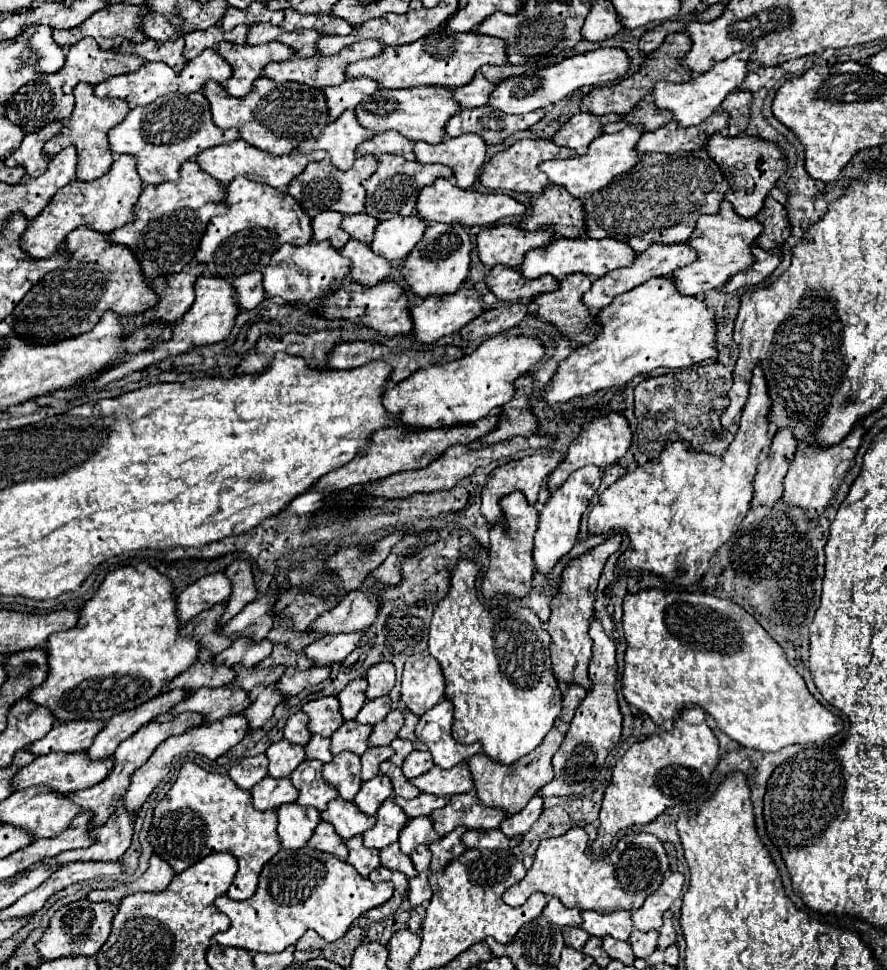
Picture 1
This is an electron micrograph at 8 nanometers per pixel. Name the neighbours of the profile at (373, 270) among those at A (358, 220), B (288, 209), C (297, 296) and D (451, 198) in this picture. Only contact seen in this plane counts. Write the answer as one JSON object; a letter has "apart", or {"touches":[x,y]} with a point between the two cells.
{"A":{"touches":[361,241]},"B":"apart","C":{"touches":[349,259]},"D":"apart"}

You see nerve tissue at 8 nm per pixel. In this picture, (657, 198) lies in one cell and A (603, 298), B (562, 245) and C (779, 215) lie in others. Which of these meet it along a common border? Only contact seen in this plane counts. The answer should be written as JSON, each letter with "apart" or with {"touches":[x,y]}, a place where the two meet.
{"A":{"touches":[663,243]},"B":{"touches":[613,238]},"C":"apart"}

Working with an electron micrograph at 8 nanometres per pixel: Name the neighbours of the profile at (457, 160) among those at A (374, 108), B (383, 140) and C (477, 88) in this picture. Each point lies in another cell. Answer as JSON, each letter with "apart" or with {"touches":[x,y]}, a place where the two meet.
{"A":{"touches":[430,142]},"B":{"touches":[414,151]},"C":"apart"}

